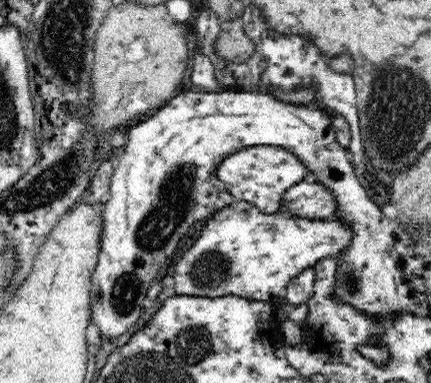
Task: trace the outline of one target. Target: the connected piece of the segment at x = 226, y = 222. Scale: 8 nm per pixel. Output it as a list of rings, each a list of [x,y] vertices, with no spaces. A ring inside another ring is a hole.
[[[239,200],[216,210],[205,220],[199,237],[174,266],[174,288],[179,295],[200,298],[238,295],[250,300],[274,302],[286,293],[287,285],[295,275],[299,275],[307,267],[314,267],[319,259],[325,259],[327,255],[338,257],[345,251],[345,247],[349,247],[349,243],[350,229],[345,222],[341,222],[341,218],[335,217],[330,221],[295,218],[281,209],[266,214],[259,211],[253,203]]]

